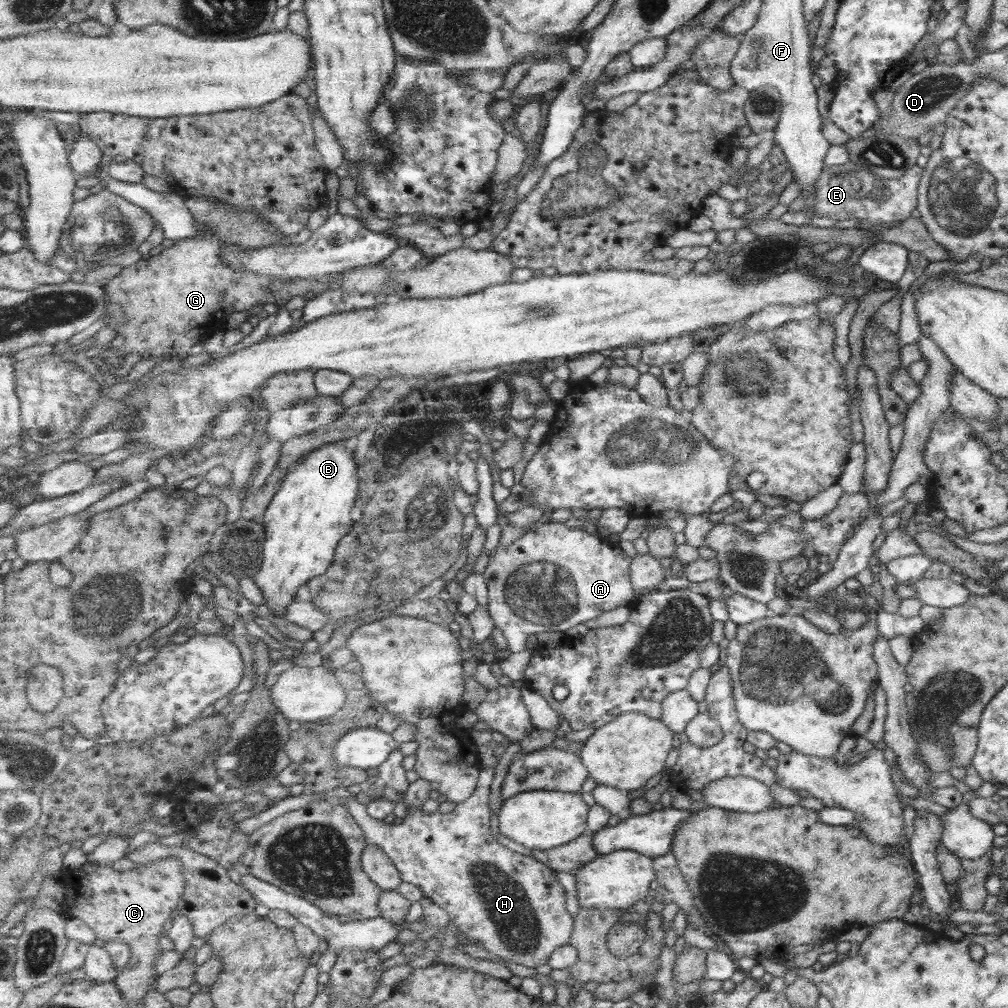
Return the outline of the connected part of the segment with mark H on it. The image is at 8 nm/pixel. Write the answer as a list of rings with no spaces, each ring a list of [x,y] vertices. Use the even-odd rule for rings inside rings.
[[[485,768],[480,772],[478,788],[474,796],[459,803],[454,812],[425,814],[423,810],[413,811],[407,805],[404,822],[392,824],[389,820],[376,820],[368,813],[368,806],[356,800],[340,802],[350,809],[351,815],[366,833],[367,846],[383,847],[393,859],[401,878],[421,889],[425,897],[445,910],[450,920],[473,942],[479,941],[489,952],[504,961],[535,968],[549,964],[551,954],[571,942],[575,920],[567,910],[567,894],[557,878],[557,871],[533,855],[525,856],[499,844],[491,834],[492,785],[496,780],[496,768]]]

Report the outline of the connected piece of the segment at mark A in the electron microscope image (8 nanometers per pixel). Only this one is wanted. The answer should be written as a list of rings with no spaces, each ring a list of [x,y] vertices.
[[[550,520],[540,522],[536,528],[527,530],[523,536],[509,546],[499,544],[492,553],[483,573],[488,586],[489,612],[495,620],[496,628],[508,641],[508,649],[513,653],[527,650],[527,636],[553,631],[553,626],[535,624],[535,622],[529,622],[529,620],[517,616],[511,609],[511,605],[507,604],[506,597],[506,584],[509,576],[515,570],[519,570],[523,564],[543,562],[543,560],[565,566],[577,582],[579,606],[577,606],[577,612],[561,624],[561,630],[566,631],[567,628],[573,628],[577,624],[585,624],[587,620],[593,620],[593,618],[601,616],[603,612],[609,612],[617,606],[630,606],[637,598],[630,575],[633,560],[616,543],[611,543],[599,535],[593,536],[587,530],[579,529],[579,527],[571,527]]]

